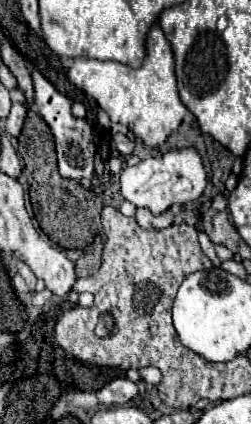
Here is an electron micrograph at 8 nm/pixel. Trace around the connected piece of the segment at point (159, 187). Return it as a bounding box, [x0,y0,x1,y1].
[120,147,206,215]

